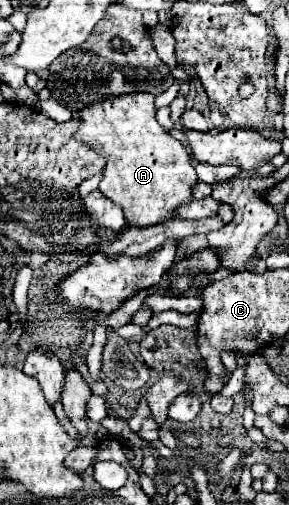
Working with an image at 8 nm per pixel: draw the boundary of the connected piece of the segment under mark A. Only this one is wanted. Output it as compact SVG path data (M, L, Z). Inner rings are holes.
M137 93L137 95L121 95L113 99L105 99L101 103L95 103L93 107L87 107L85 111L79 111L77 117L83 119L81 127L75 133L75 139L89 145L93 151L101 153L107 161L103 169L103 179L99 183L99 191L111 199L113 203L123 207L125 221L129 227L151 227L169 219L175 219L177 207L183 203L189 203L194 199L192 186L197 182L197 174L187 149L181 141L173 139L157 121L155 121L155 97L149 93Z

